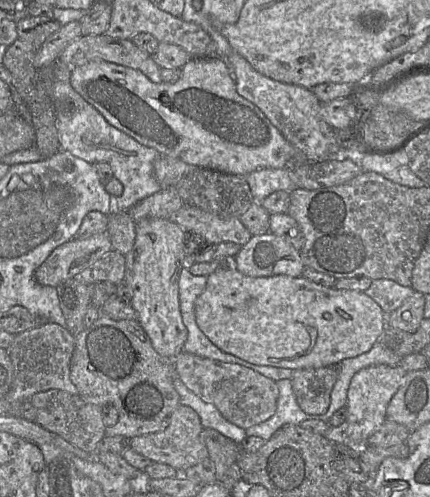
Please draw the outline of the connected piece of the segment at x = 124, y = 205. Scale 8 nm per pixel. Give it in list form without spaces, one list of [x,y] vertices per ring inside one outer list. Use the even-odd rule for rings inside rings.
[[[56,61],[50,67],[38,69],[41,80],[46,83],[55,109],[61,150],[90,164],[108,163],[113,170],[114,177],[124,187],[120,196],[110,195],[111,214],[128,212],[135,204],[162,189],[153,173],[154,162],[160,153],[154,148],[140,144],[126,133],[113,127],[92,105],[86,102],[69,82],[73,68]]]

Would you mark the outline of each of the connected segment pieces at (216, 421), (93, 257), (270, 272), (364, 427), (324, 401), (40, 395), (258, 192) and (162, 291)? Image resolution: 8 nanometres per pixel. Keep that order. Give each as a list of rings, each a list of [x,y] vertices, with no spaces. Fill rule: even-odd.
[[[179,377],[173,381],[173,386],[179,394],[180,405],[194,409],[204,428],[214,429],[238,444],[247,437],[243,428],[225,419],[214,404],[205,402],[191,392]]]
[[[107,231],[87,239],[72,239],[57,247],[36,269],[35,280],[45,286],[57,287],[90,267],[112,250]]]
[[[271,232],[252,236],[235,256],[236,270],[245,276],[302,276],[300,251],[283,237]]]
[[[374,365],[359,370],[351,379],[347,394],[348,434],[346,444],[358,451],[387,418],[387,406],[404,382],[407,374],[403,368],[389,365]]]
[[[338,366],[293,370],[290,379],[300,408],[308,414],[324,414],[338,377]]]
[[[59,389],[38,392],[29,401],[37,410],[35,422],[38,425],[86,452],[97,453],[98,443],[105,436],[107,428],[103,422],[100,406],[85,402],[77,394]]]
[[[259,168],[245,176],[251,194],[256,202],[261,202],[271,193],[284,190],[292,192],[297,186],[290,179],[290,168]]]
[[[146,218],[136,223],[135,243],[125,255],[125,280],[132,290],[130,301],[136,311],[136,319],[155,351],[169,359],[174,359],[183,351],[187,339],[179,302],[179,276],[183,268],[185,237],[185,230],[169,219]]]

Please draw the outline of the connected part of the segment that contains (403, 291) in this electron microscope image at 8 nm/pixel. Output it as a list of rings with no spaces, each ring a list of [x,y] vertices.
[[[391,279],[372,280],[370,287],[364,291],[381,307],[385,315],[399,308],[414,292],[411,286],[402,286]]]

